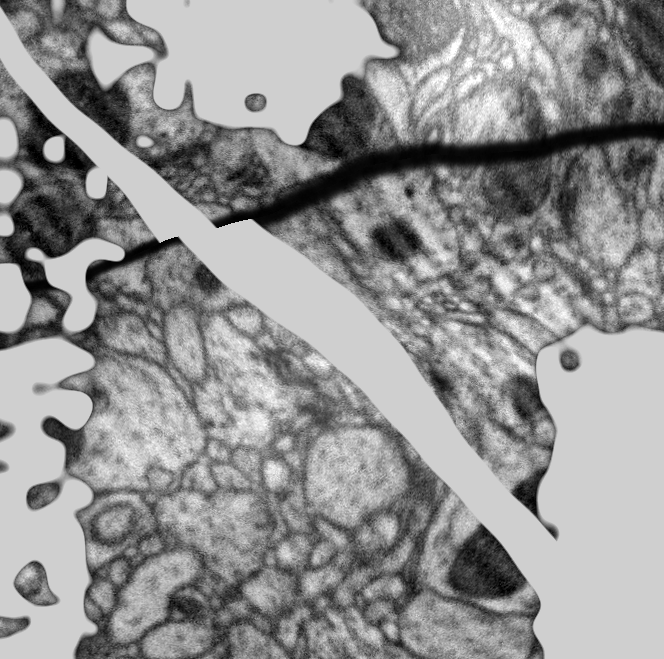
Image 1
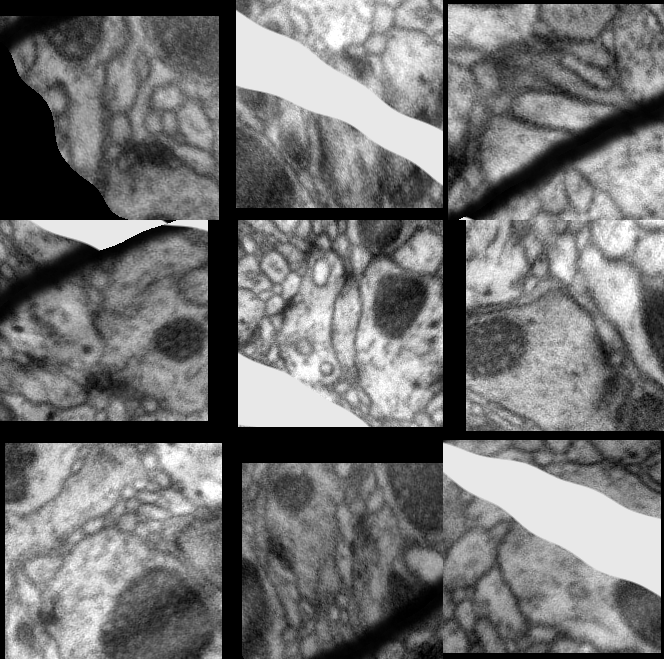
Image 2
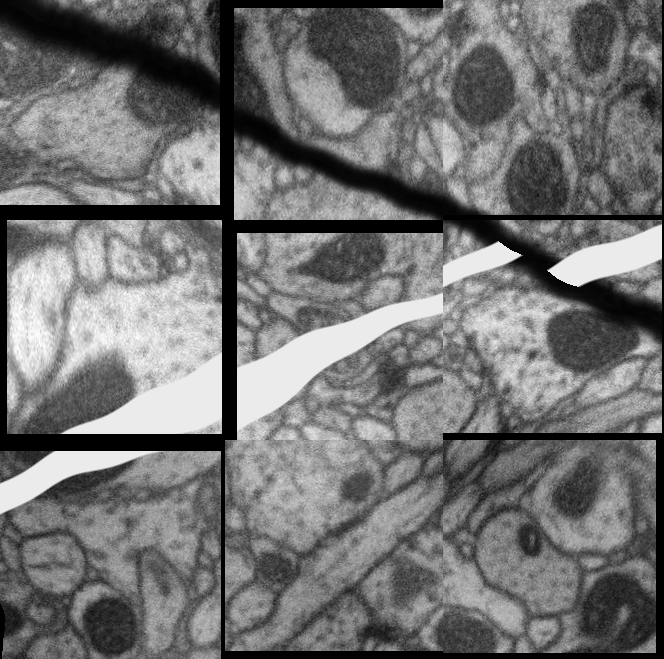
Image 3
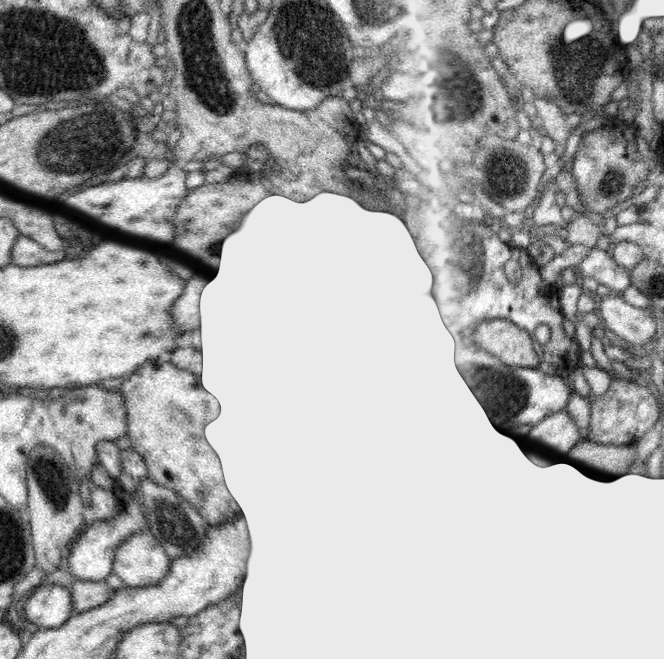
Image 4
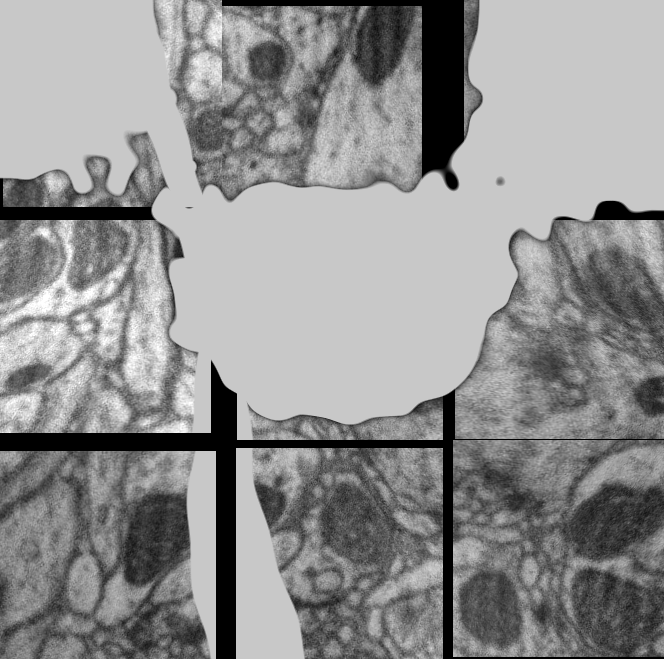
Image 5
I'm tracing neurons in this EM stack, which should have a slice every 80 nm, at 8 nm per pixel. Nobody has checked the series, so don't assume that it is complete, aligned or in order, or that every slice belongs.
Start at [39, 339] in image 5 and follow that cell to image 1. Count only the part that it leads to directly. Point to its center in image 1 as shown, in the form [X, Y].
[471, 644]

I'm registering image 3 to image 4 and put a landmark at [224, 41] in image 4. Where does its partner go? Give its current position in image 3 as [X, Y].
[262, 55]

